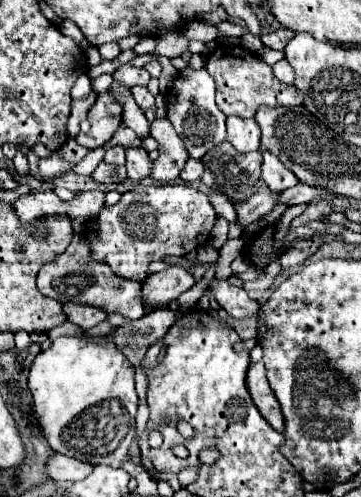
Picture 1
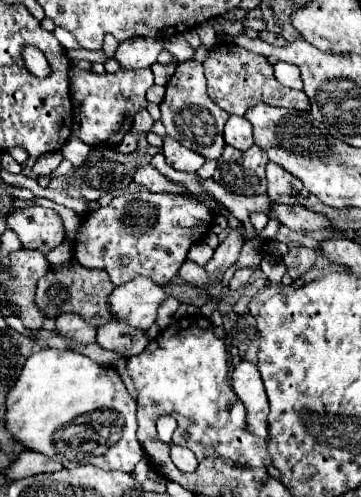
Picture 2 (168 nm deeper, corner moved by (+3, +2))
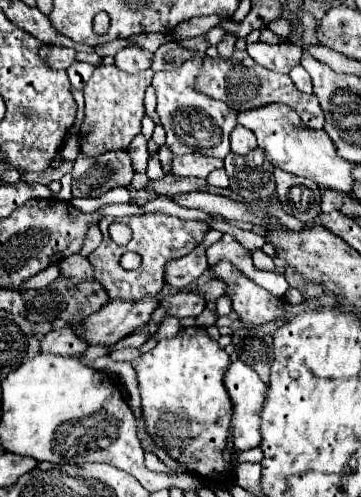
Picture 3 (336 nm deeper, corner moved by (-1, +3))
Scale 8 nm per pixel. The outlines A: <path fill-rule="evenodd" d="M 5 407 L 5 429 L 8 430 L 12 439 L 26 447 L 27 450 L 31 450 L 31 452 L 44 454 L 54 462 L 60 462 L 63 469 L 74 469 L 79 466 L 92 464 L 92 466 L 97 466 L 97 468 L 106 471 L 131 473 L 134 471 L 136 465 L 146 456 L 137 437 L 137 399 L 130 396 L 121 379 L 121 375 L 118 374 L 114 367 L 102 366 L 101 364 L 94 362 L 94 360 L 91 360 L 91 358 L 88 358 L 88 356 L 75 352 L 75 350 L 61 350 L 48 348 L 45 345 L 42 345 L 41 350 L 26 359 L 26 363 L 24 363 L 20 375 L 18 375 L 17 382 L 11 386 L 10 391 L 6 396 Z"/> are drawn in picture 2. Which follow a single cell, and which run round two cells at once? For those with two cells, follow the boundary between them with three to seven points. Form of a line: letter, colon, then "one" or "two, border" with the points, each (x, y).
A: one

